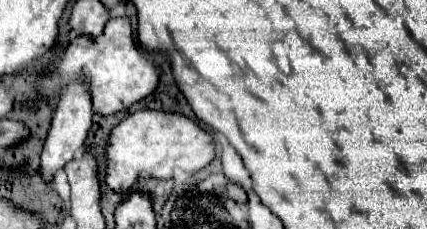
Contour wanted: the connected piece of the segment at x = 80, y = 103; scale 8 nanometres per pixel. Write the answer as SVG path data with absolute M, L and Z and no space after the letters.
M69 84L63 88L61 96L59 96L59 104L43 146L43 154L41 154L41 166L39 166L39 174L43 176L45 182L53 180L55 170L63 168L67 162L71 162L79 152L81 146L85 144L85 138L91 130L91 120L93 120L93 108L91 108L91 96L89 96L89 86L83 84Z

